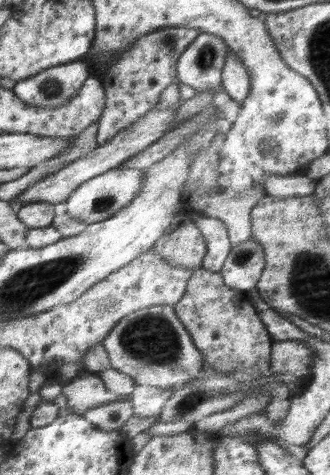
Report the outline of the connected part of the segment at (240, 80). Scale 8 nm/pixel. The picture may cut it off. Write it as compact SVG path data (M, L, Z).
M229 49L227 58L223 72L223 88L233 101L241 103L251 91L251 77L235 51Z

